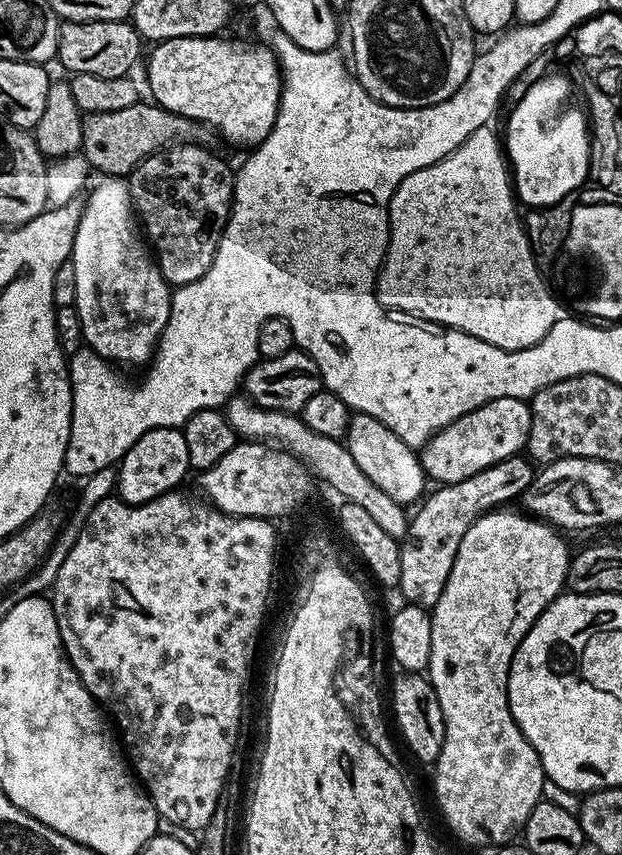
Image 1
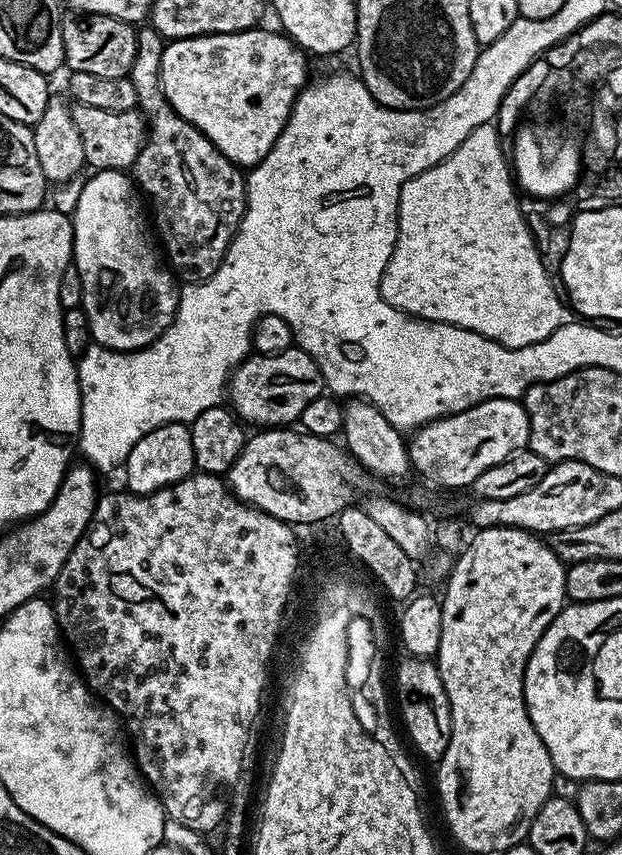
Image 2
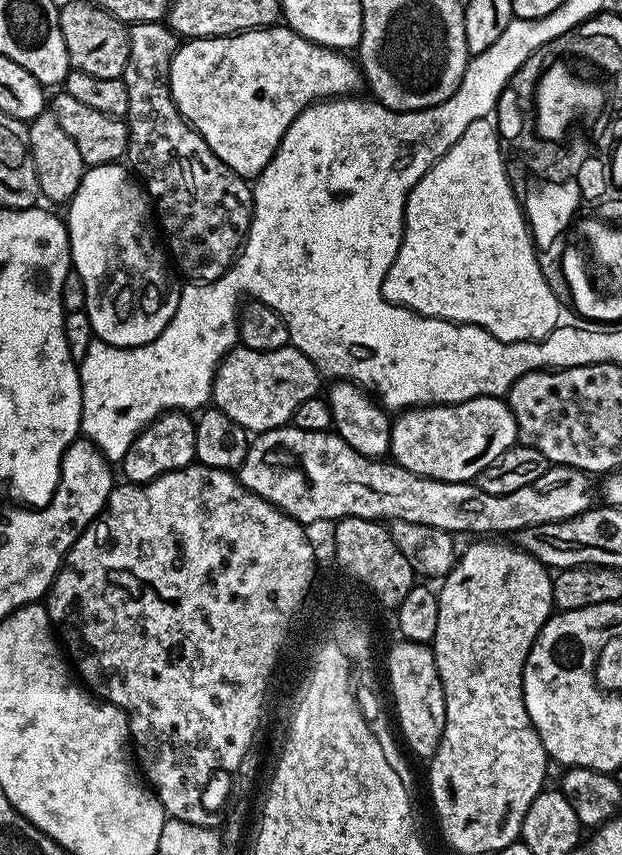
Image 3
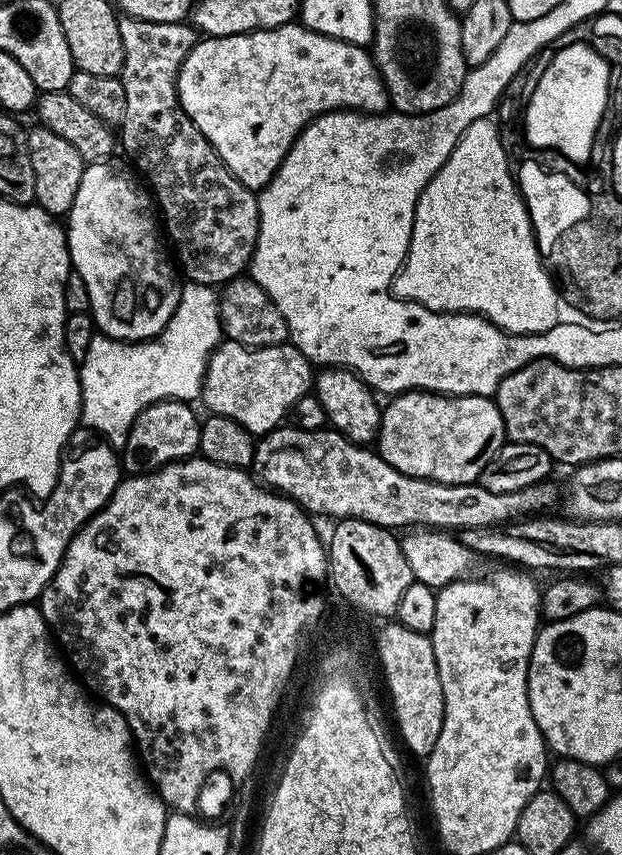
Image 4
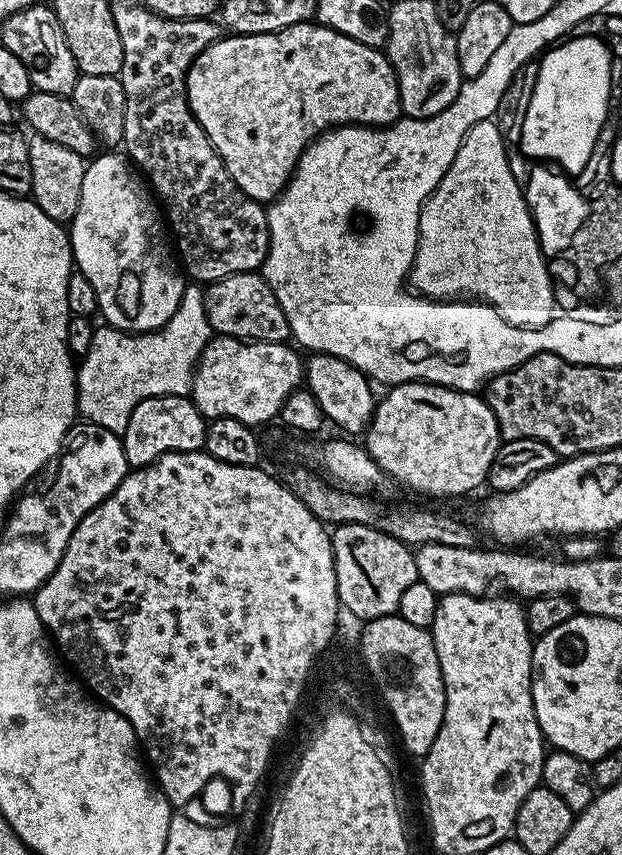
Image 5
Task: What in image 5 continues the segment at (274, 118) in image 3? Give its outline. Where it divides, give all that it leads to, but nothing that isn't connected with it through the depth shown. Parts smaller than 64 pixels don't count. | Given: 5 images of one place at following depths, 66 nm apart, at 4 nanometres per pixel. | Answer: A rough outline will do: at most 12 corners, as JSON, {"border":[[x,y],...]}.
{"border":[[319,22],[221,35],[188,109],[271,202],[320,133],[402,116],[387,55]]}

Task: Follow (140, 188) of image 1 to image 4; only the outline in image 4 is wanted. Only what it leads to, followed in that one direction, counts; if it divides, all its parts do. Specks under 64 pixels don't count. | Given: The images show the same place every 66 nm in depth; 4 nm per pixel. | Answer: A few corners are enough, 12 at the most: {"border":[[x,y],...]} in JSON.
{"border":[[119,21],[119,143],[183,275],[252,263],[260,201],[180,109],[197,29]]}

